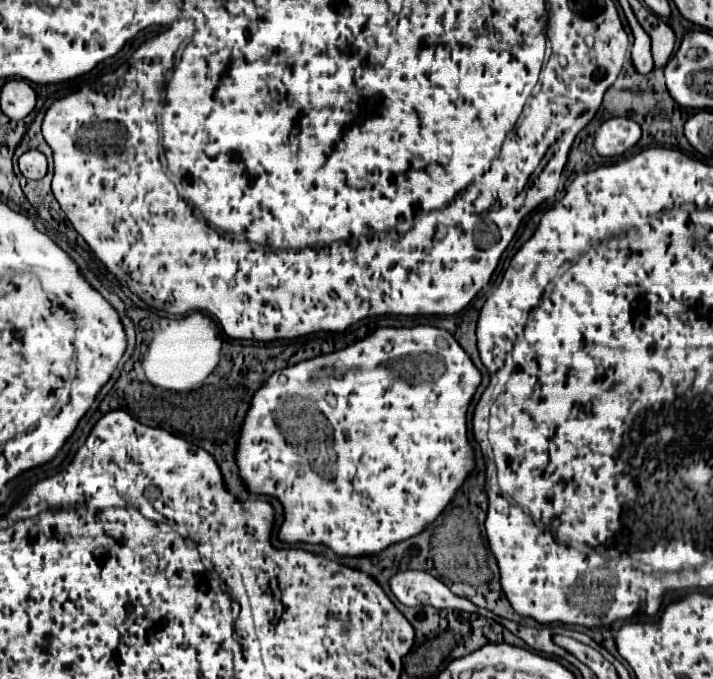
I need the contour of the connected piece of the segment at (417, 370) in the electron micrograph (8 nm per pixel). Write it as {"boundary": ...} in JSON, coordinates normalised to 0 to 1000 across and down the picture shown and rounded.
{"boundary":[[[589,479],[578,485],[527,485],[513,499],[477,514],[463,523],[443,526],[438,532],[424,532],[412,541],[401,541],[384,549],[367,573],[356,582],[353,599],[339,626],[339,644],[334,649],[331,682],[337,691],[337,703],[353,726],[379,729],[393,735],[398,744],[398,770],[393,776],[390,791],[412,800],[454,800],[468,809],[474,817],[513,817],[530,814],[555,797],[567,797],[578,788],[586,788],[595,773],[612,767],[612,761],[623,753],[623,747],[634,738],[642,717],[651,711],[656,697],[665,688],[665,664],[654,644],[654,602],[656,594],[673,567],[676,552],[662,538],[654,517],[640,505],[640,499],[623,485]]]}

